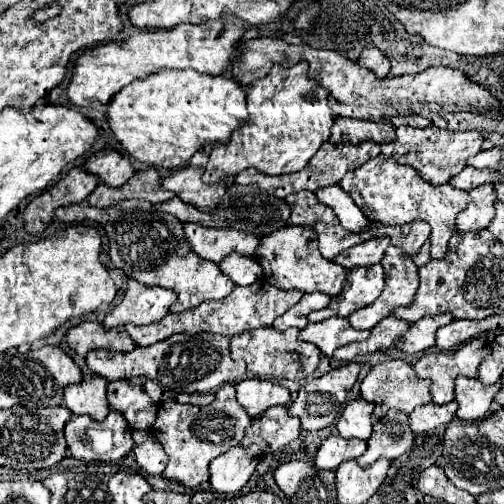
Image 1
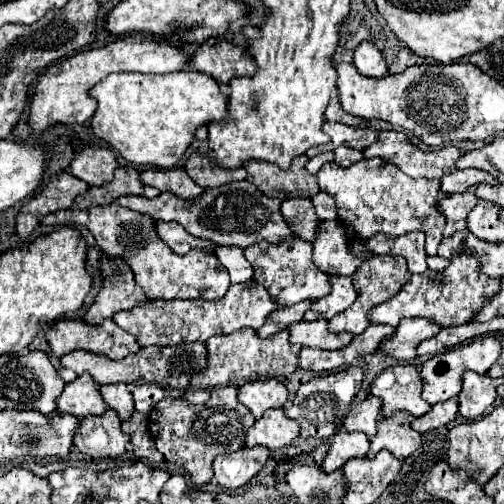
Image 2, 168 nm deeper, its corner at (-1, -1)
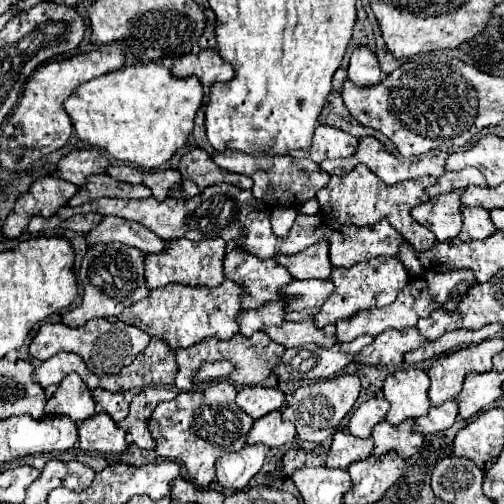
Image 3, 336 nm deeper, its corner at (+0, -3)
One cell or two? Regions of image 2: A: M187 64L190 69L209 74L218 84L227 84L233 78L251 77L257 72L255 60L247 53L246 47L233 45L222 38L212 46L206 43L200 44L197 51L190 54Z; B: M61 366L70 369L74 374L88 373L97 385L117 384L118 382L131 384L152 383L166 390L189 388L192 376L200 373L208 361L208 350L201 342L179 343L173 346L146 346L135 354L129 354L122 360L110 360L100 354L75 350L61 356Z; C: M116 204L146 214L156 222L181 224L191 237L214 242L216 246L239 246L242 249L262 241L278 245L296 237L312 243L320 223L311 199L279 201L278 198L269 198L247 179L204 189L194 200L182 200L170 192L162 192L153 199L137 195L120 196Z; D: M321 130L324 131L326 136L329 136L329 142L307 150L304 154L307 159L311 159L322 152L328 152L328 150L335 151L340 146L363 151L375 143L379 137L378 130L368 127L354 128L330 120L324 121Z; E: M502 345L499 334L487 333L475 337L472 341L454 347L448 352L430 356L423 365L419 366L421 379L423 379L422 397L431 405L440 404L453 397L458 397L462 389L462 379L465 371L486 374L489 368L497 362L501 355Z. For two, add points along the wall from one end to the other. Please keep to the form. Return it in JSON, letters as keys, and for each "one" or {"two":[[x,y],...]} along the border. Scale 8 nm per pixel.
{"A":"one","B":"one","C":{"two":[[282,201],[280,209],[283,217],[296,236]]},"D":"one","E":"one"}

